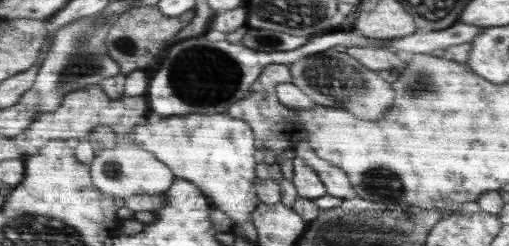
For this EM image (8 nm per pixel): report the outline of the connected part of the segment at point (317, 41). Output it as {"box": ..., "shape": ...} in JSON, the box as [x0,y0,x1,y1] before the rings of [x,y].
{"box":[146,32,386,117],"shape":[[[334,32],[334,34],[326,34],[326,36],[318,36],[314,40],[310,40],[308,44],[296,48],[296,50],[288,50],[288,52],[256,52],[256,50],[250,50],[246,46],[240,46],[240,44],[232,44],[226,42],[210,42],[204,38],[204,35],[184,40],[178,44],[172,45],[164,53],[163,58],[160,60],[162,64],[157,64],[160,68],[154,68],[158,70],[154,76],[151,76],[146,96],[149,98],[148,104],[151,106],[151,112],[158,114],[162,117],[170,117],[172,115],[188,115],[188,114],[227,114],[230,105],[234,104],[237,100],[240,100],[252,92],[250,86],[256,82],[256,79],[262,74],[263,68],[272,63],[288,64],[288,62],[296,62],[298,58],[304,58],[304,56],[310,56],[316,54],[316,52],[322,52],[326,48],[332,48],[332,46],[338,46],[338,44],[345,46],[374,46],[380,44],[380,42],[386,42],[386,40],[370,40],[364,37],[356,37],[352,32]]]}

